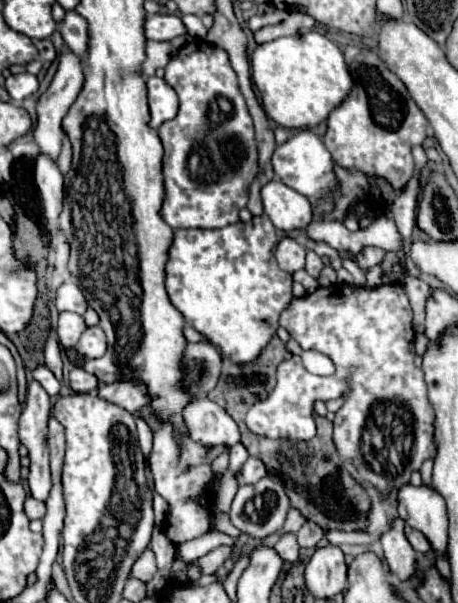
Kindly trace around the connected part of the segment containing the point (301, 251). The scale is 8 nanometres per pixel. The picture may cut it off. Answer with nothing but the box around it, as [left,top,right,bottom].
[276,237,306,273]

